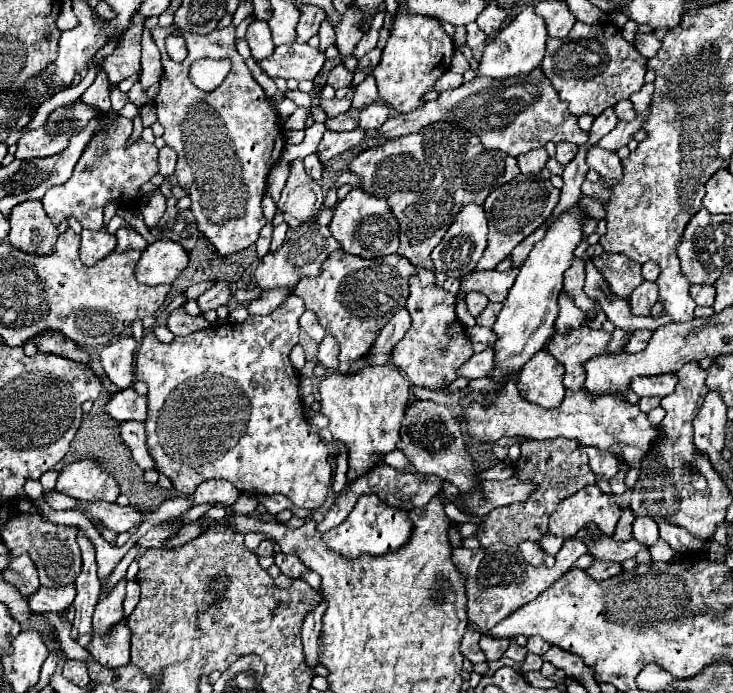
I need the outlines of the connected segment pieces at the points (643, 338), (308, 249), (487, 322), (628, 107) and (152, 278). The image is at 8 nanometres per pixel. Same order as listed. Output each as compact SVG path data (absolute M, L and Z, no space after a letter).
M648 329L636 331L634 337L632 337L632 341L626 345L625 351L628 353L638 353L643 351L648 345L648 341L650 341L650 335L652 335L652 331L648 331Z
M304 223L290 233L290 237L284 241L284 245L278 251L268 253L260 259L260 263L254 271L256 285L260 289L294 287L304 275L316 275L316 271L320 271L320 263L336 249L340 249L340 245L336 243L336 239L332 237L328 227L322 227L316 223Z
M488 303L488 307L482 311L482 315L476 317L476 323L484 325L484 327L494 327L496 317L498 317L498 313L500 313L502 307L504 307L502 303Z
M626 99L626 101L618 101L618 103L614 105L614 113L618 115L618 119L624 119L624 121L636 117L636 115L634 115L634 107L632 107L632 103L630 103L628 99Z
M160 239L142 253L140 263L136 265L136 279L144 285L172 283L188 265L188 257L190 253L180 247L180 243Z

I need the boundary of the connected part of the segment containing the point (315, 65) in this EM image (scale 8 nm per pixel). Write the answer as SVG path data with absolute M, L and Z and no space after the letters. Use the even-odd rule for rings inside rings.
M288 43L276 47L274 55L260 61L258 65L270 75L270 77L284 77L284 79L314 79L322 65L324 65L324 55L320 49L312 49L306 43Z

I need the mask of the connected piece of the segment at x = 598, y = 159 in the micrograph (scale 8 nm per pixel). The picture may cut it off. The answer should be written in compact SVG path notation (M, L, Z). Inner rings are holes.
M596 145L596 147L592 147L588 151L586 161L588 161L590 169L598 171L606 179L612 179L612 181L620 181L622 179L622 163L620 163L620 159L618 159L616 153L600 149Z

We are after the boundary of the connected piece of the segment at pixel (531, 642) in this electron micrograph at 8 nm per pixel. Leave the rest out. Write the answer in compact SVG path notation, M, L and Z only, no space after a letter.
M536 635L536 637L530 637L530 639L528 639L528 645L526 645L526 647L528 647L528 651L530 651L530 653L544 655L544 651L548 651L548 649L550 649L550 643L546 643L542 637L538 637L538 635Z

